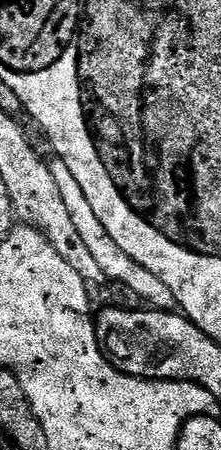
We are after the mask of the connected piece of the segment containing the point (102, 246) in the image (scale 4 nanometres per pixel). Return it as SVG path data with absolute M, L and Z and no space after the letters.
M57 157L51 158L49 164L52 177L56 177L56 185L60 185L60 197L64 197L64 206L67 207L68 213L76 225L76 230L80 233L80 238L84 240L84 245L88 245L92 257L96 257L96 261L99 262L100 269L104 269L107 276L112 277L116 282L123 283L132 294L139 295L146 302L143 304L159 311L174 311L178 307L178 302L176 297L172 297L172 289L168 289L168 285L164 285L164 281L160 281L160 277L156 277L156 273L148 273L148 269L144 269L144 265L132 261L132 257L128 257L128 253L118 250L116 241L112 241L112 237L104 229L104 225L100 225L100 217L96 217L92 205L88 205L88 197L84 197L84 189L80 189L80 181L76 181L76 177L72 177L72 169L68 169L68 165Z

